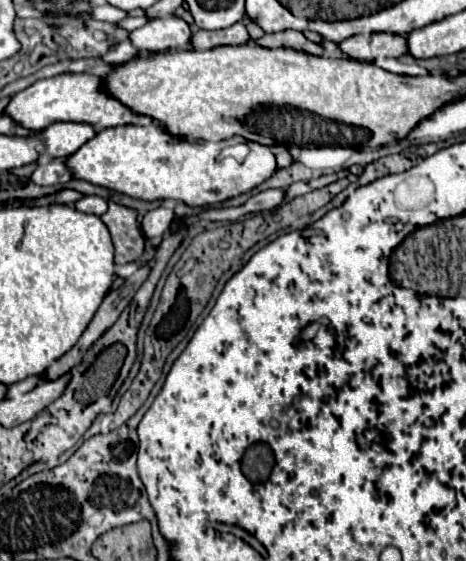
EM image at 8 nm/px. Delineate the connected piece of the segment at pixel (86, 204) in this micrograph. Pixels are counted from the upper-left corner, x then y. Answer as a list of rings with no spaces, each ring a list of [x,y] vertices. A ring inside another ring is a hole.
[[[82,196],[76,204],[74,204],[76,210],[80,212],[88,212],[88,214],[96,214],[96,216],[102,216],[104,210],[108,208],[106,200],[100,198],[100,196]]]

